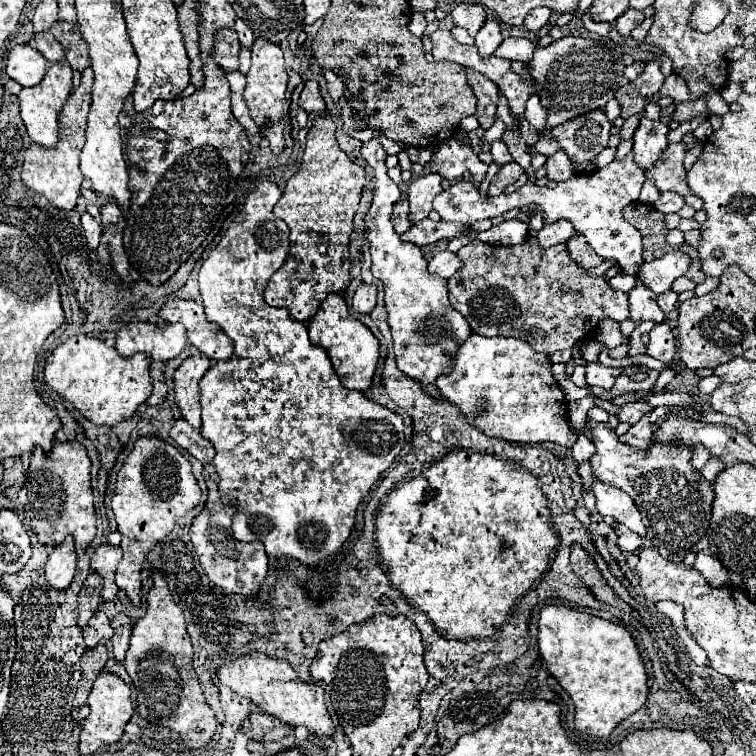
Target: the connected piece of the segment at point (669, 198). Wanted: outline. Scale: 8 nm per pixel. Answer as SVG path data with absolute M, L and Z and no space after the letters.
M669 191L661 193L659 199L653 203L653 207L655 207L659 213L677 213L683 205L685 205L683 197L677 195L677 193L669 193Z

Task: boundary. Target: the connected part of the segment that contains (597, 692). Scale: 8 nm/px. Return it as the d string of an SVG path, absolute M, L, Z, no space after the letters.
M547 605L539 619L539 651L549 673L575 703L575 727L593 737L607 737L623 719L647 701L647 673L633 635L607 619L565 605Z

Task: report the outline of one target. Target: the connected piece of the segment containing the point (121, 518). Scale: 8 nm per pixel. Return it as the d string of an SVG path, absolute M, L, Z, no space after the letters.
M139 437L135 441L133 451L125 459L121 471L117 473L115 497L111 501L111 509L115 513L119 533L123 535L121 549L123 559L117 565L117 587L125 591L133 605L141 603L141 569L151 547L165 539L177 519L181 519L187 511L199 505L201 489L191 473L189 461L171 445L159 437Z

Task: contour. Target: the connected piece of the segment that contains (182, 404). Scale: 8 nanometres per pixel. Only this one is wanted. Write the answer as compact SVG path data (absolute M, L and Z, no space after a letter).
M203 353L187 357L175 371L175 403L185 421L193 427L201 427L201 407L199 407L199 379L211 367L211 359Z

